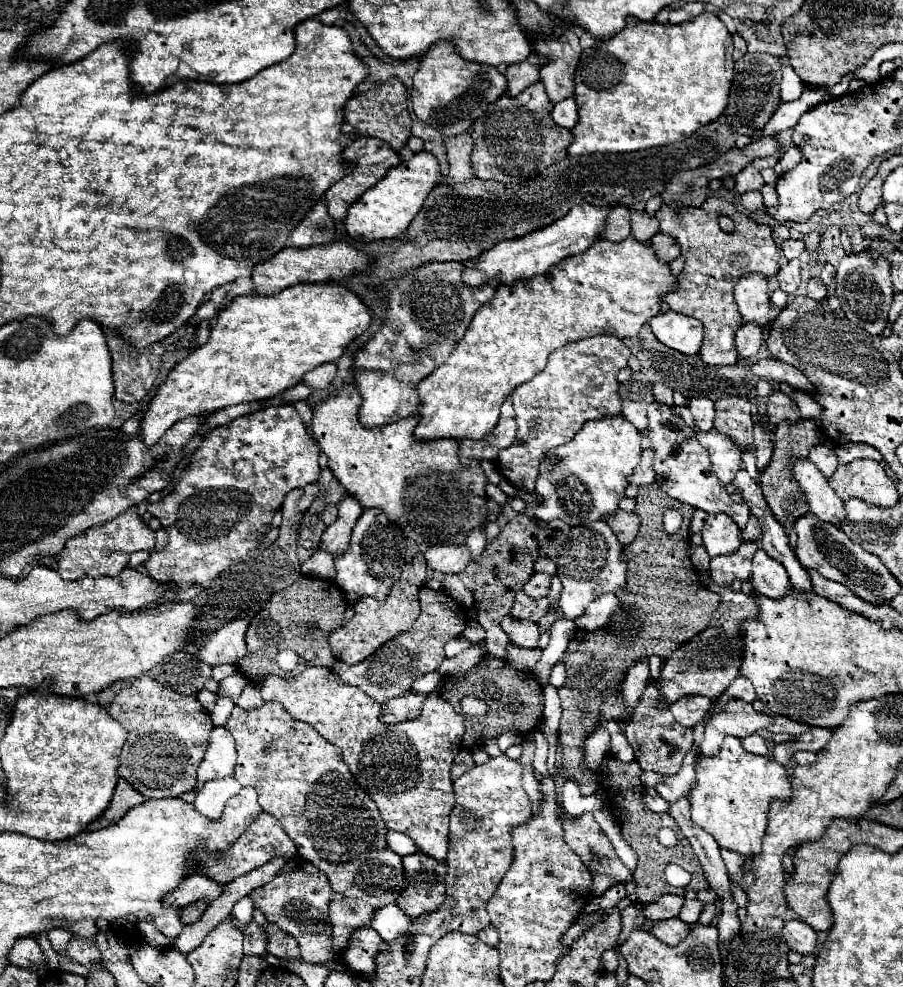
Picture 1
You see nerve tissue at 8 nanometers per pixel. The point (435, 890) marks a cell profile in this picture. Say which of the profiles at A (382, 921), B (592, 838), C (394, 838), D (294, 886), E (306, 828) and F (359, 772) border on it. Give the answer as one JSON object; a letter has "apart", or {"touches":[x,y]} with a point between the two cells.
{"A":{"touches":[403,911]},"B":"apart","C":{"touches":[410,853]},"D":"apart","E":{"touches":[404,880]},"F":{"touches":[431,856]}}

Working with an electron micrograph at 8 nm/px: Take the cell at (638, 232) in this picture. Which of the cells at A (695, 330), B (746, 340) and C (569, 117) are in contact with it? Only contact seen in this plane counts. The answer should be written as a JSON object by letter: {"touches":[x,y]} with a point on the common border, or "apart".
{"A":"apart","B":"apart","C":"apart"}

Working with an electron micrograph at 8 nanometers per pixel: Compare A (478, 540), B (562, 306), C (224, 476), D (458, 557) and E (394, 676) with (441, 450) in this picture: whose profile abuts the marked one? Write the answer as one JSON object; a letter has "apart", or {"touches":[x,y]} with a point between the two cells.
{"A":{"touches":[470,531]},"B":{"touches":[429,440]},"C":{"touches":[317,442]},"D":{"touches":[446,544]},"E":"apart"}

